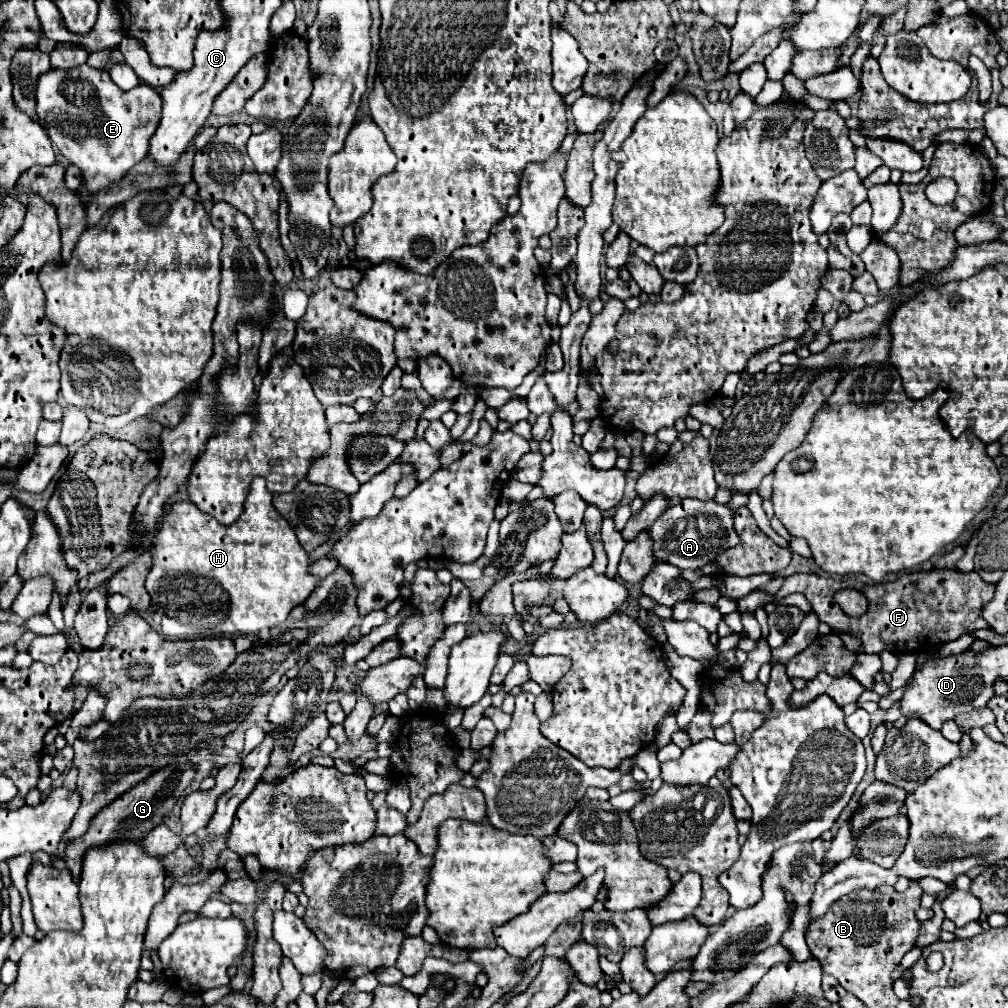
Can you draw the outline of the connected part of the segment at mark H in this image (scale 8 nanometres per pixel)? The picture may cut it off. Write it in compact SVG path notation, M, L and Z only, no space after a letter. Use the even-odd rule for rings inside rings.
M254 478L252 480L252 488L250 488L250 494L246 498L246 506L244 506L244 512L242 516L230 524L230 526L222 526L218 524L212 516L200 512L192 502L188 500L182 500L182 502L176 502L172 506L172 512L162 520L162 524L158 526L158 534L154 538L154 568L150 570L150 576L146 578L146 590L150 592L152 596L152 608L156 614L160 614L162 618L162 634L168 638L168 640L194 640L198 636L250 636L250 634L258 634L262 628L272 628L272 626L278 626L282 624L288 614L292 612L294 606L300 606L308 600L308 596L314 592L314 588L318 586L318 578L314 574L310 574L310 556L304 552L304 548L300 546L298 538L296 538L296 530L288 524L288 520L274 510L274 504L272 504L272 492L266 488L266 480L264 478Z

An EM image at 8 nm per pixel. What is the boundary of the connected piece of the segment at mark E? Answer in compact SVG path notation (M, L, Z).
M88 64L70 70L50 70L38 80L38 120L68 158L82 172L82 184L76 196L84 206L102 190L116 186L126 172L148 152L148 142L162 116L162 96L148 84L122 92L106 70L94 70Z

